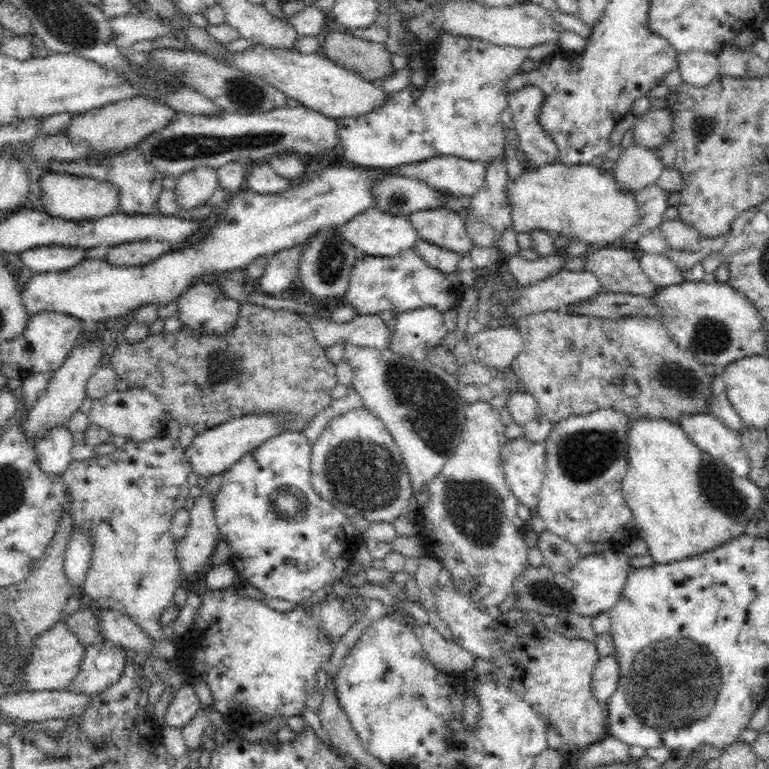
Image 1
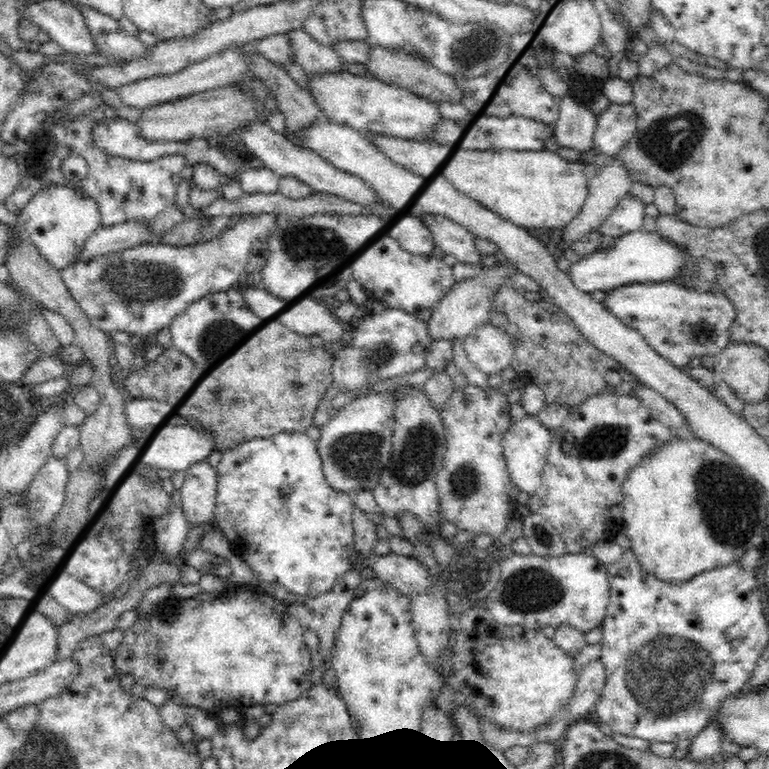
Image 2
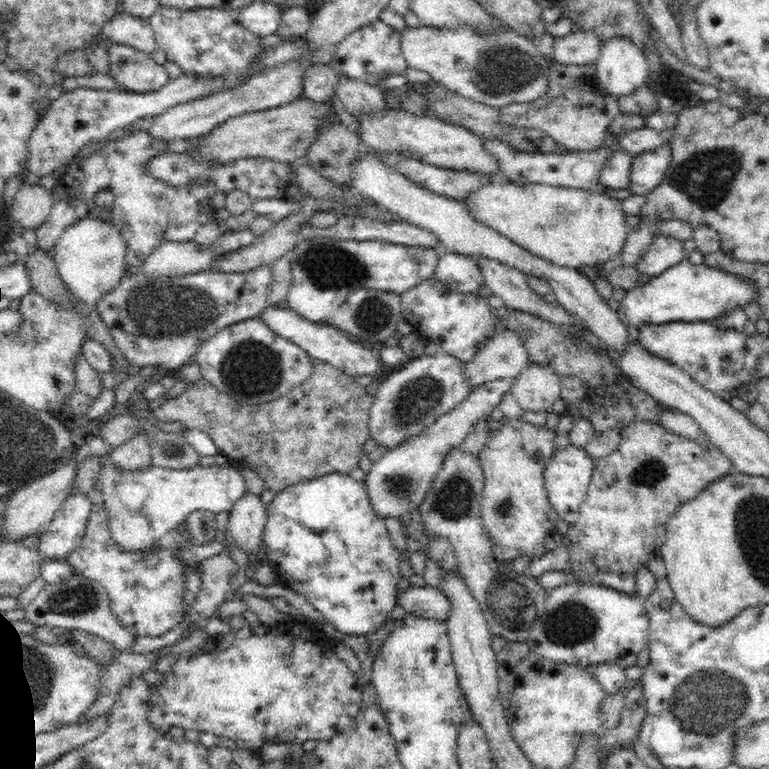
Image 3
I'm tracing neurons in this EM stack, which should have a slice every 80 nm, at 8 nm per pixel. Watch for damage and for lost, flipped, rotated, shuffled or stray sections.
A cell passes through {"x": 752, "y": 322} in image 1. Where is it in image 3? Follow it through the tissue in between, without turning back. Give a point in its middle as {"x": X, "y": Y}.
{"x": 716, "y": 358}

